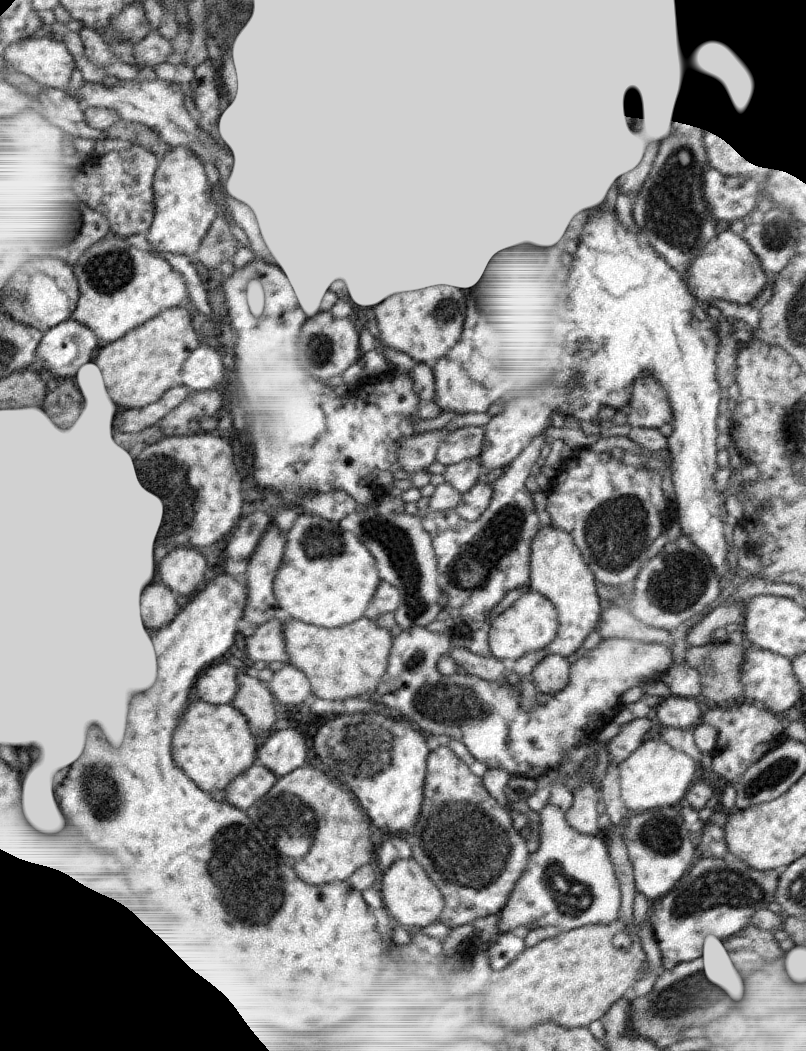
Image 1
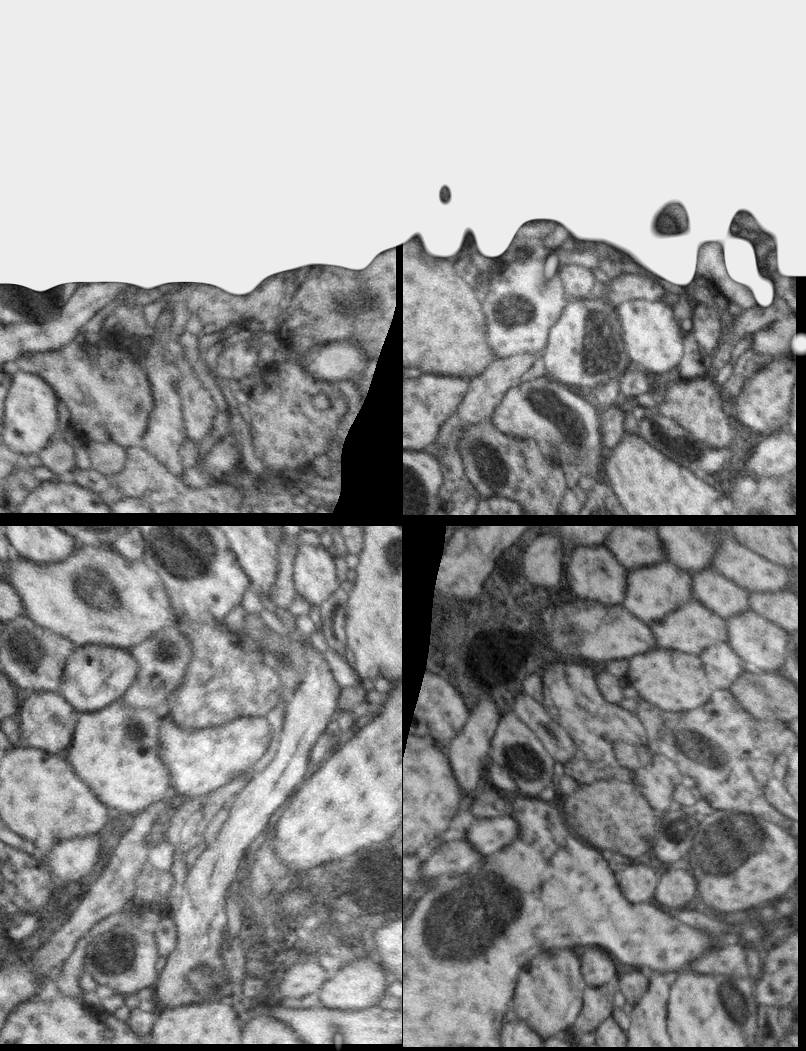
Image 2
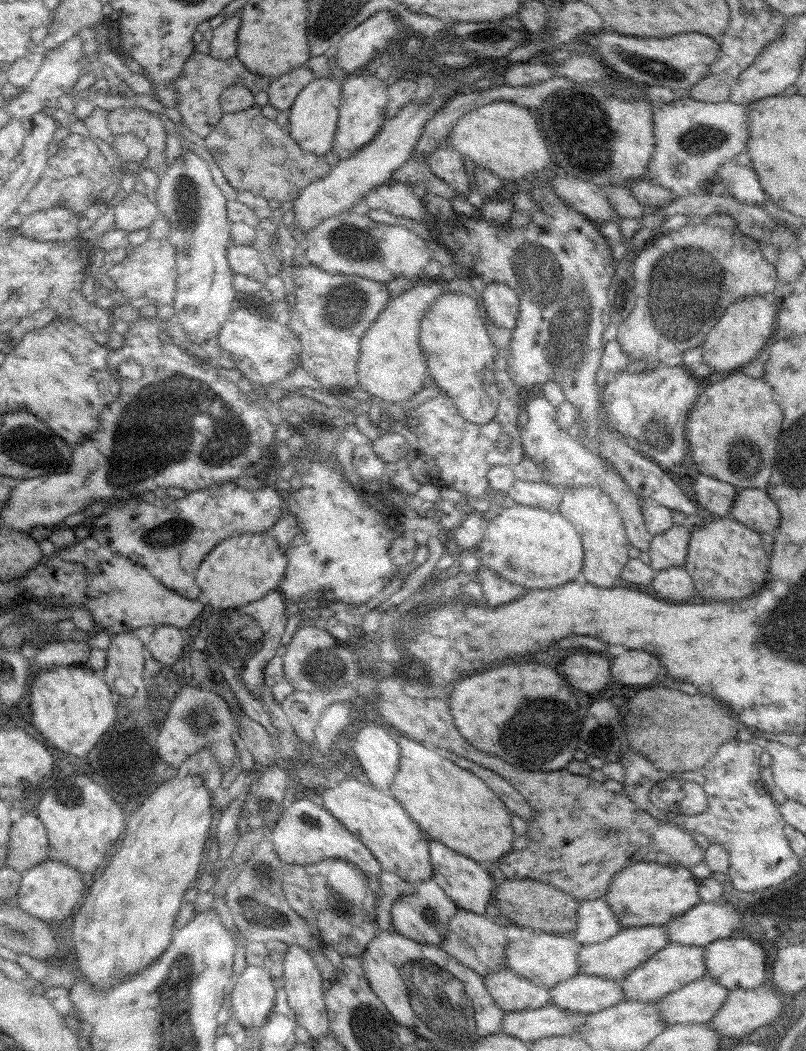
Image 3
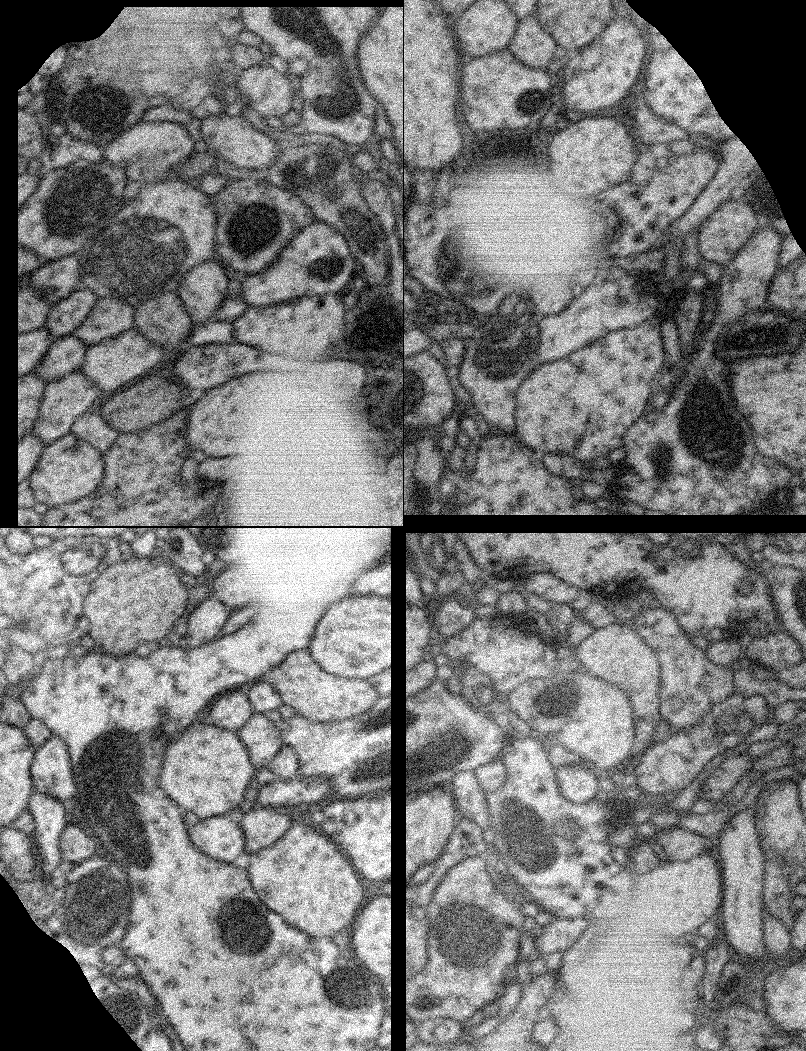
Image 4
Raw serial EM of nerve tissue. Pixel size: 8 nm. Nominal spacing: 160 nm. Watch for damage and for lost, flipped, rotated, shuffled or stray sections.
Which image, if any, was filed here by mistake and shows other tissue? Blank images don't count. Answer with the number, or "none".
none

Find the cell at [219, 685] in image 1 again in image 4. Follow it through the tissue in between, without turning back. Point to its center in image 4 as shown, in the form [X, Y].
[231, 712]

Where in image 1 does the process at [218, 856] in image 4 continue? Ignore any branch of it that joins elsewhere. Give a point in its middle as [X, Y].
[245, 789]

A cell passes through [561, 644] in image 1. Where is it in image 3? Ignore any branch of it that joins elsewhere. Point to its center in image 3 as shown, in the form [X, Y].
[391, 367]

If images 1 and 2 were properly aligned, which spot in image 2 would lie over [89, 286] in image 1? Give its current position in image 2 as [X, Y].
[112, 712]

